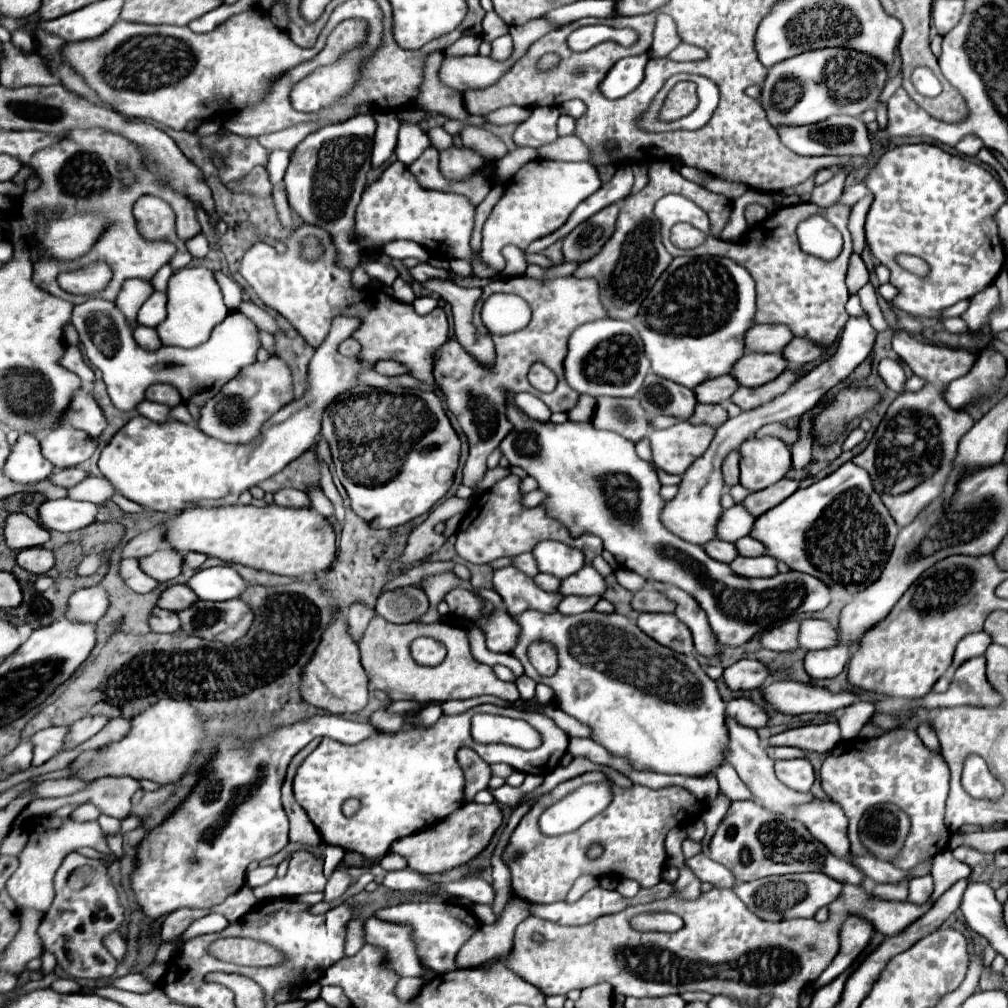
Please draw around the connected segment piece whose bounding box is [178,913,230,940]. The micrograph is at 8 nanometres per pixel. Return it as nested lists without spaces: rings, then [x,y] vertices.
[[[212,913],[195,920],[184,934],[180,934],[178,938],[180,938],[180,940],[189,940],[198,935],[221,932],[229,924],[223,915]]]

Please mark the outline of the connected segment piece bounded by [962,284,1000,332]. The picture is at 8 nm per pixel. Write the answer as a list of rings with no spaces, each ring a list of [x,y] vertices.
[[[992,284],[990,288],[986,288],[984,292],[976,294],[970,300],[970,308],[962,314],[962,318],[966,320],[966,324],[970,324],[972,332],[980,332],[984,326],[990,324],[990,314],[1000,306],[1000,296],[998,296],[998,288]]]

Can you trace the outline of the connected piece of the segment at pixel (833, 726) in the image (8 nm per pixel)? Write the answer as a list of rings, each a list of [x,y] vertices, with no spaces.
[[[838,722],[808,724],[768,738],[768,746],[794,746],[806,752],[830,752],[840,742]]]

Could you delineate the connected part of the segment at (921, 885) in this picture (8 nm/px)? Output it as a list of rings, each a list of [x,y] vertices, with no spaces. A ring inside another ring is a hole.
[[[924,876],[924,878],[912,878],[910,880],[910,896],[908,900],[910,902],[916,902],[916,904],[924,904],[930,894],[934,890],[934,884],[932,884],[932,876]]]

